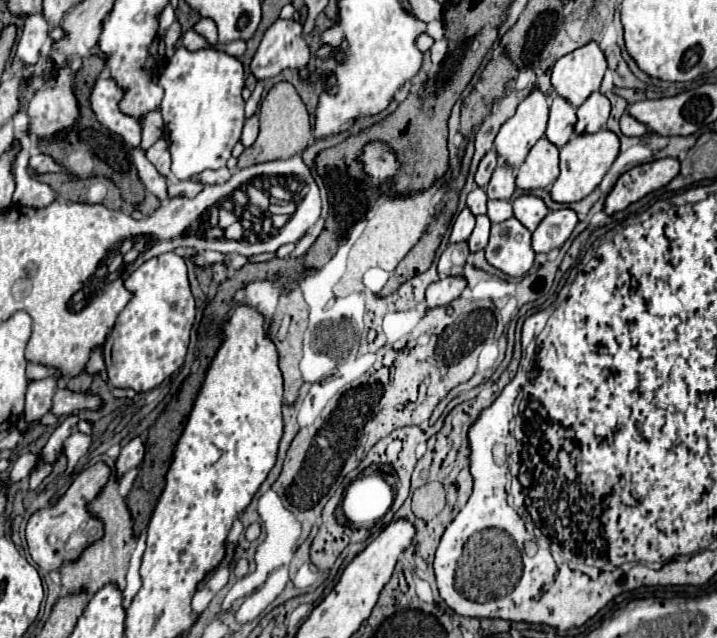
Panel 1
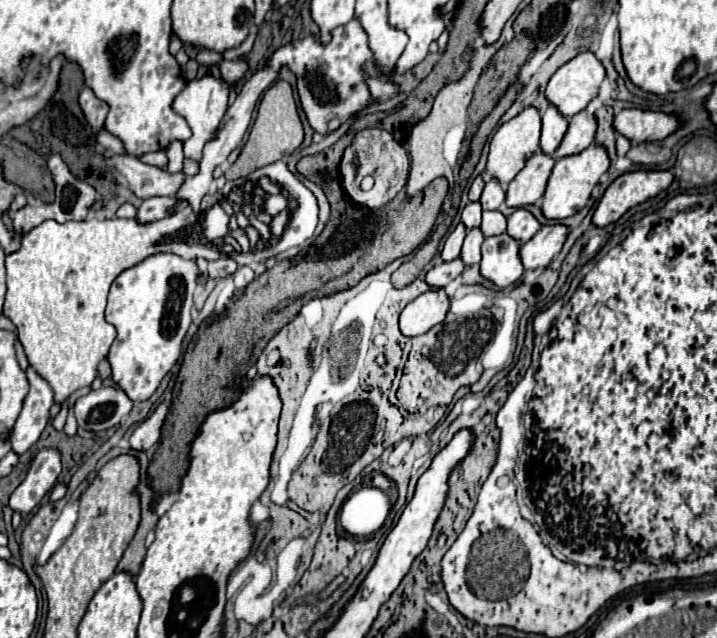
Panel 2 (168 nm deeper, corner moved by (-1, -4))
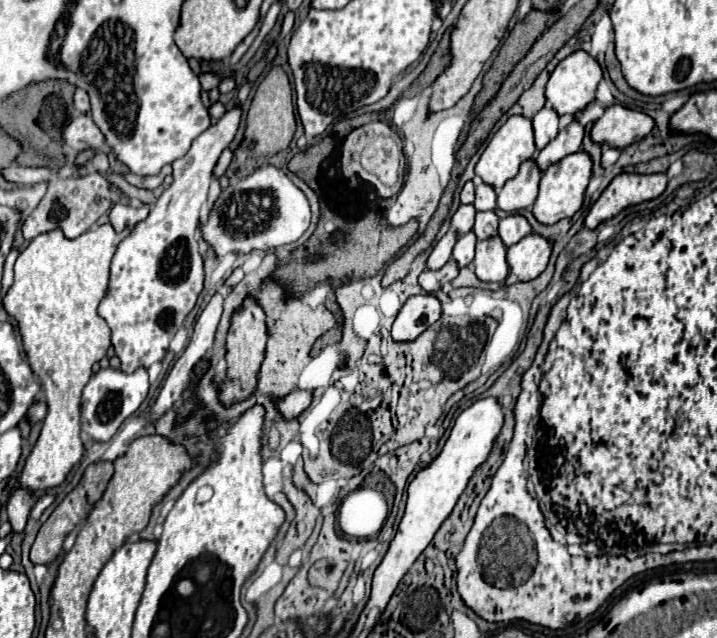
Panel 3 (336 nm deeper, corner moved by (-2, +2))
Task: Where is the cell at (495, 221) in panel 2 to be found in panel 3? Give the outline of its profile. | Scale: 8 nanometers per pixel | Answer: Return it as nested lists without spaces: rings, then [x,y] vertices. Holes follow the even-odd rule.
[[[493,210],[477,212],[473,232],[477,234],[479,240],[485,240],[485,238],[491,238],[491,236],[497,234],[497,226],[499,226],[499,218],[497,218],[497,214]]]

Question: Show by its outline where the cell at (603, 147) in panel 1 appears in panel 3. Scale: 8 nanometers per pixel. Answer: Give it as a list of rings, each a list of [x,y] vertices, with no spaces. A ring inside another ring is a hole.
[[[583,150],[565,156],[557,164],[551,164],[543,172],[543,178],[541,178],[539,196],[537,196],[535,206],[533,206],[535,218],[543,224],[555,224],[563,218],[571,218],[583,206],[583,198],[585,198],[585,190],[587,190],[587,184],[591,180],[591,174],[593,174],[593,160]]]

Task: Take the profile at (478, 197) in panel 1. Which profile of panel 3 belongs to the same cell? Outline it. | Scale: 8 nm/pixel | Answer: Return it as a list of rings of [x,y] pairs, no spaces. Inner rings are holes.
[[[461,204],[459,206],[459,210],[455,212],[455,216],[453,216],[453,220],[451,220],[451,224],[455,226],[455,230],[457,230],[457,234],[459,236],[463,236],[463,234],[467,234],[469,230],[473,230],[473,224],[475,224],[475,206],[473,204]]]

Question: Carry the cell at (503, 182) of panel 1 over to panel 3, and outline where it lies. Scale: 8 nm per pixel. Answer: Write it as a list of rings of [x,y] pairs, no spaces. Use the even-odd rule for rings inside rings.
[[[485,182],[479,184],[477,190],[475,190],[473,206],[477,210],[495,210],[495,206],[497,206],[497,192],[495,192],[495,188],[485,184]]]

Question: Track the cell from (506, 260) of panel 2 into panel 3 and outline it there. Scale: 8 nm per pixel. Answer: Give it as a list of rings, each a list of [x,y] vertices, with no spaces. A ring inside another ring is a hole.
[[[499,236],[477,242],[475,250],[475,274],[483,282],[503,282],[509,274],[507,246]]]

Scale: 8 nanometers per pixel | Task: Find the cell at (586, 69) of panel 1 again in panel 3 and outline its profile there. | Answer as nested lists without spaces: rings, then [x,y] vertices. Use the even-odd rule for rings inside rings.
[[[575,50],[553,70],[545,96],[559,116],[575,114],[595,100],[595,88],[601,78],[599,62],[585,50]]]

